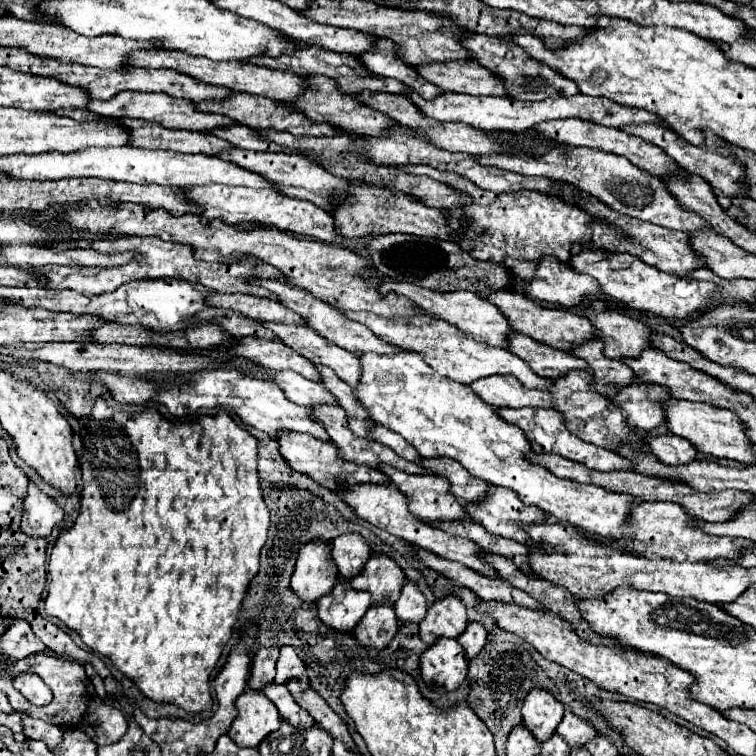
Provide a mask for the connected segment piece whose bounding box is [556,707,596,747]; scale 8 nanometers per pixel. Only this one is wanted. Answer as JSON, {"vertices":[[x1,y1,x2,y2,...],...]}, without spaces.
{"vertices":[[566,707,564,717,556,729,570,747,582,747,586,745,586,741,590,741,590,737,596,735,596,729,592,727,592,723,588,719,578,717,576,713,572,713,570,707]]}

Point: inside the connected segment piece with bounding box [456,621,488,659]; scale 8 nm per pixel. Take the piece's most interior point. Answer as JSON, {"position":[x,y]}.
{"position":[474,636]}

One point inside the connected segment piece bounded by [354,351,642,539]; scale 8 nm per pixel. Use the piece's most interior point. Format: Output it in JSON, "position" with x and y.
{"position":[439,417]}

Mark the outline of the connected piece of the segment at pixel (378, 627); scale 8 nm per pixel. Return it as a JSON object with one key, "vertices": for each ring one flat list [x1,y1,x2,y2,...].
{"vertices":[[382,601,382,603,370,605,366,615,356,625,354,635,360,641,360,645,374,649,374,653,376,653,392,641,398,627,400,627,400,623,398,623,398,617,394,613,392,603]]}

